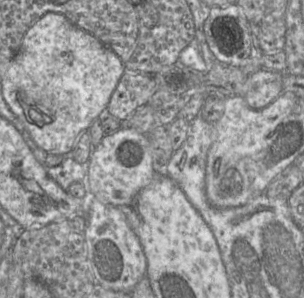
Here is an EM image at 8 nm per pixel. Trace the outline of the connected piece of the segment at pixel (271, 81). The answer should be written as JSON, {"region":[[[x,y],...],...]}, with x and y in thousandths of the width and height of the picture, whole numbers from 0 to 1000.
{"region":[[[852,232],[803,282],[803,336],[832,369],[859,369],[931,312],[931,248]]]}

